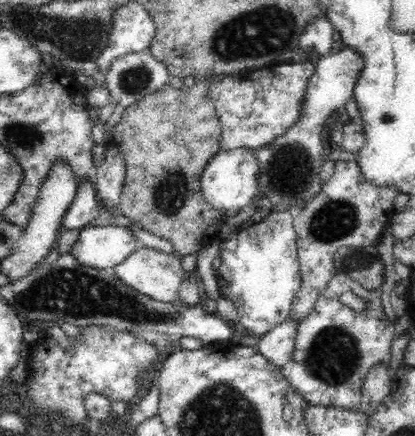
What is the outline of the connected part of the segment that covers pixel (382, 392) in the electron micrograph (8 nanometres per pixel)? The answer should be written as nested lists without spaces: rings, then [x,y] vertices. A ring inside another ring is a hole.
[[[377,363],[370,369],[365,377],[360,409],[368,416],[374,415],[379,405],[388,395],[393,373],[388,370],[386,364]]]

